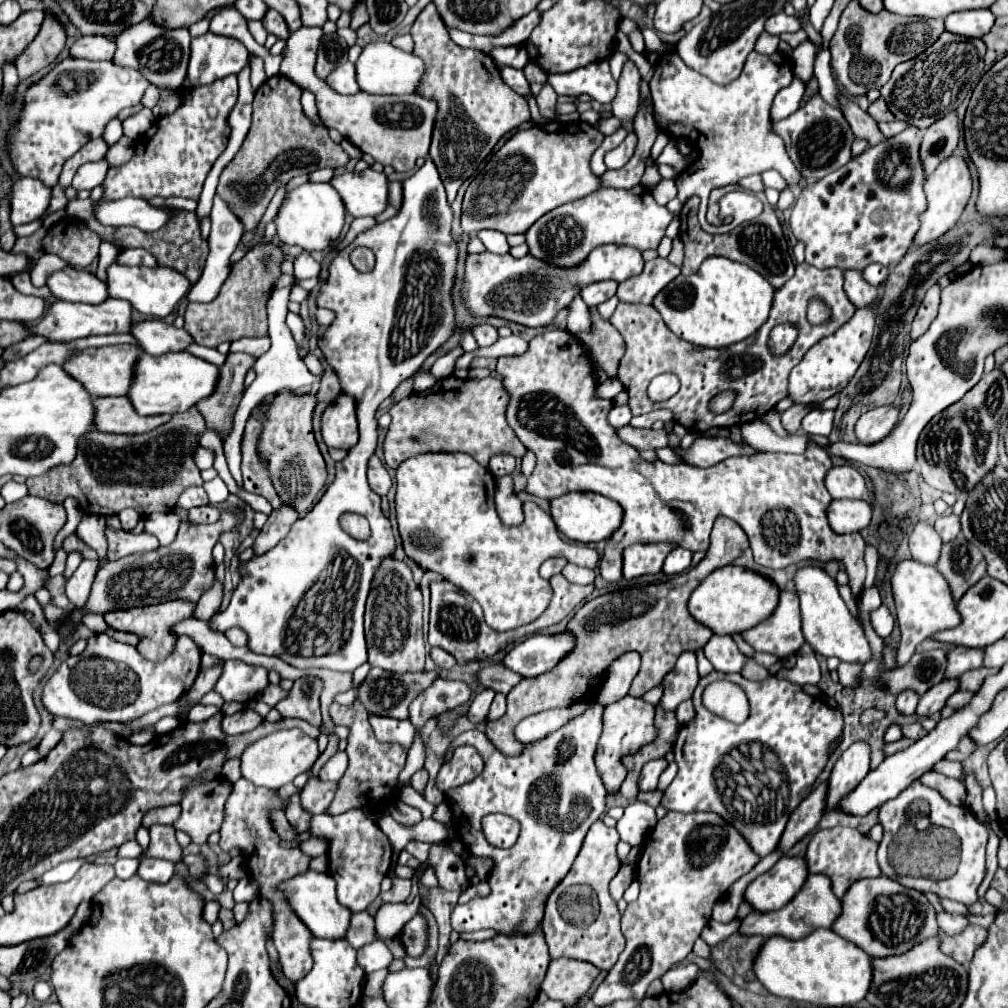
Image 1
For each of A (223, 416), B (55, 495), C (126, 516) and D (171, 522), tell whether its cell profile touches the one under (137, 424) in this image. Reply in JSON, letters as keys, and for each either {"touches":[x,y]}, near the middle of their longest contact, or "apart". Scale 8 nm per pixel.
{"A":"apart","B":{"touches":[133,433]},"C":"apart","D":"apart"}

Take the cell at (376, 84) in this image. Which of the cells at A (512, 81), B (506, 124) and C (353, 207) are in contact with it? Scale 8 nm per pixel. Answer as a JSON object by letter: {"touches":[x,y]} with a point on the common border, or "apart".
{"A":"apart","B":{"touches":[424,70]},"C":"apart"}

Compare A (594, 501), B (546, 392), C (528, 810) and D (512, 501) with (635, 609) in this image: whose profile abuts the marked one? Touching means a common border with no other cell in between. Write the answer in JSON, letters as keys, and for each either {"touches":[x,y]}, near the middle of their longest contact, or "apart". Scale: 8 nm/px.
{"A":"apart","B":{"touches":[736,523]},"C":{"touches":[502,751]},"D":"apart"}

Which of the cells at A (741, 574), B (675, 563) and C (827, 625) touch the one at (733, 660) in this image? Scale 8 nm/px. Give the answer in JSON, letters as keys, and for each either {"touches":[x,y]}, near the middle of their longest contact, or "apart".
{"A":{"touches":[721,633]},"B":"apart","C":"apart"}

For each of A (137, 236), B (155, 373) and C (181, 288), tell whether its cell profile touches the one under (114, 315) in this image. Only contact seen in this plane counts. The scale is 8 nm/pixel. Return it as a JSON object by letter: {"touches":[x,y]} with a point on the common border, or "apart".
{"A":"apart","B":"apart","C":{"touches":[123,299]}}

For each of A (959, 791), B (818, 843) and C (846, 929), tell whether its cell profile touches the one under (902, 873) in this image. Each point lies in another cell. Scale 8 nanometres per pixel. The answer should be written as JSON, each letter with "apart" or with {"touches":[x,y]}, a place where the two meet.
{"A":{"touches":[941,794]},"B":{"touches":[877,859]},"C":{"touches":[902,884]}}

